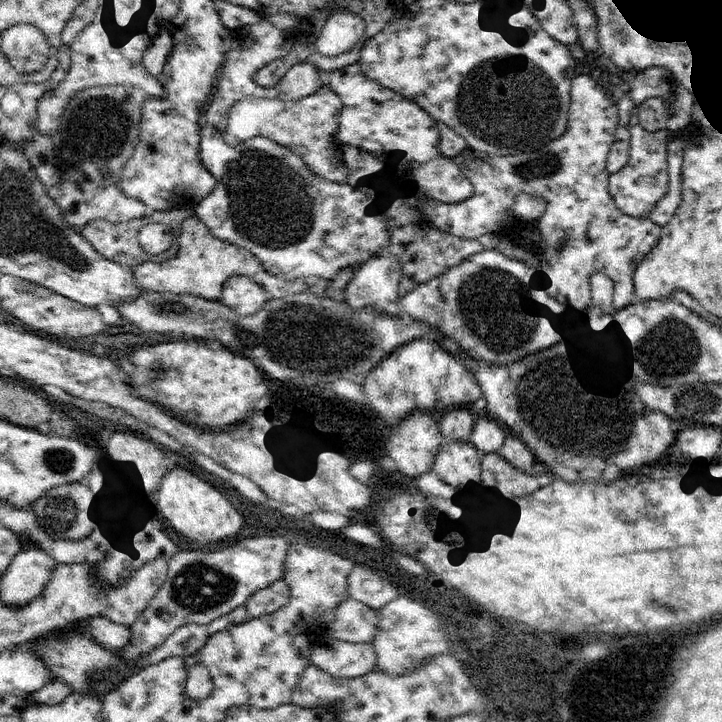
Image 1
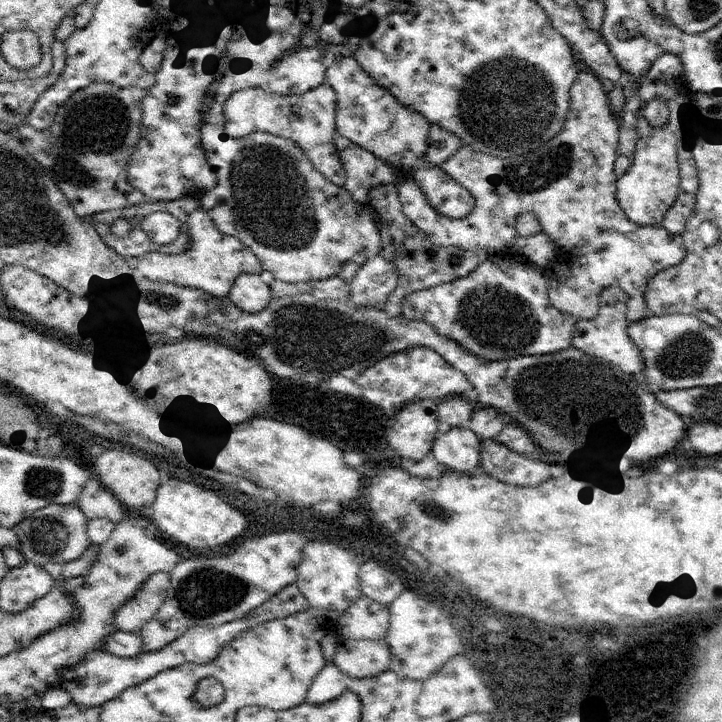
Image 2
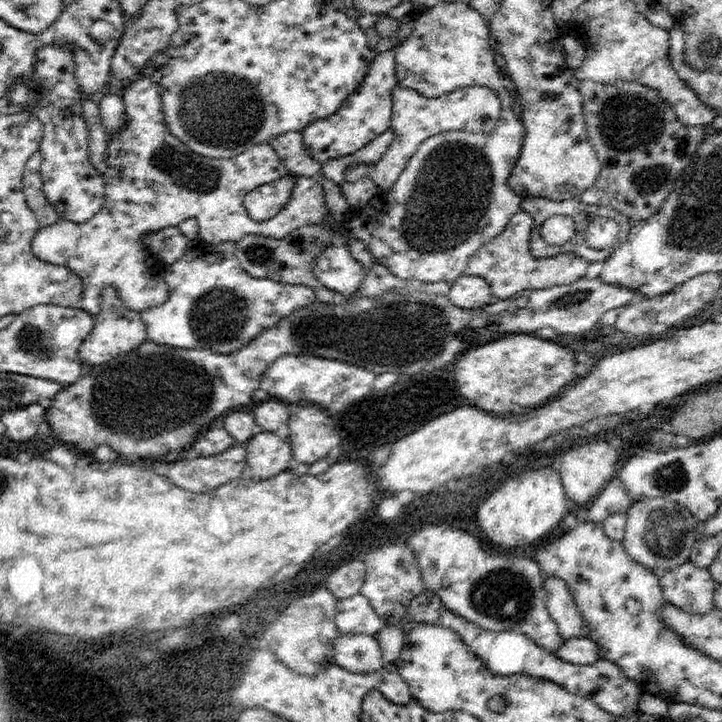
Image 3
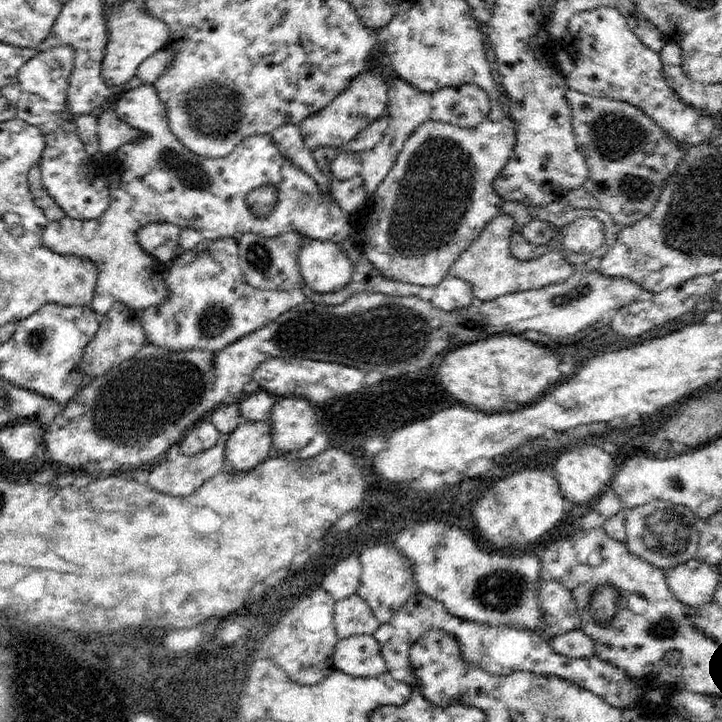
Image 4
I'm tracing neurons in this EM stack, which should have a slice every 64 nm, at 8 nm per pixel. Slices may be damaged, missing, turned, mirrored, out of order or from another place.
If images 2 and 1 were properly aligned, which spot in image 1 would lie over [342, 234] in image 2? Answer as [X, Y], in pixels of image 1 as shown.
[344, 228]

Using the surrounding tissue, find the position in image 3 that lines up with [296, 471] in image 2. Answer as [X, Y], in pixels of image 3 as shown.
[434, 459]

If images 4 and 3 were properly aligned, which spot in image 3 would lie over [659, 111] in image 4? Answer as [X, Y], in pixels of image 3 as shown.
[668, 93]

